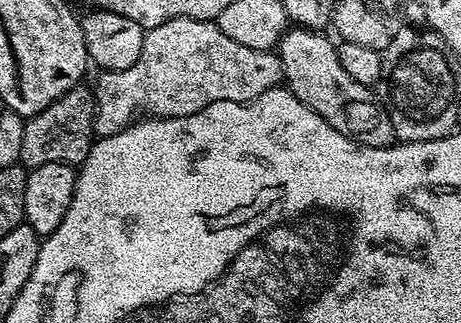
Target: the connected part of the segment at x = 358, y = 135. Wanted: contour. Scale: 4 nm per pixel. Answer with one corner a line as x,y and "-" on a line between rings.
290,28
286,30
285,37
279,43
279,57
287,88
304,106
310,106
331,128
335,128
345,138
356,142
358,146
383,148
394,145
395,135
393,121
389,118
389,111
373,99
374,91
370,87
359,84
359,80
351,80
347,76
343,64
339,64
337,46
324,38
324,33
308,28

